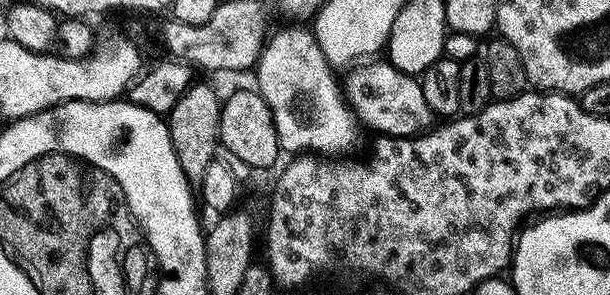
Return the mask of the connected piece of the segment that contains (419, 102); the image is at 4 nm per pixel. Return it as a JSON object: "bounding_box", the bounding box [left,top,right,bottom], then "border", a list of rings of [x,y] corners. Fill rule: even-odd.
{"bounding_box":[344,60,435,138],"border":[[[387,60],[377,61],[350,69],[349,79],[344,79],[344,95],[357,121],[364,127],[370,126],[374,135],[386,138],[417,138],[420,134],[428,134],[434,129],[435,115],[431,112],[431,104],[427,104],[427,96],[423,96],[420,81],[412,74],[399,72],[399,68]]]}

